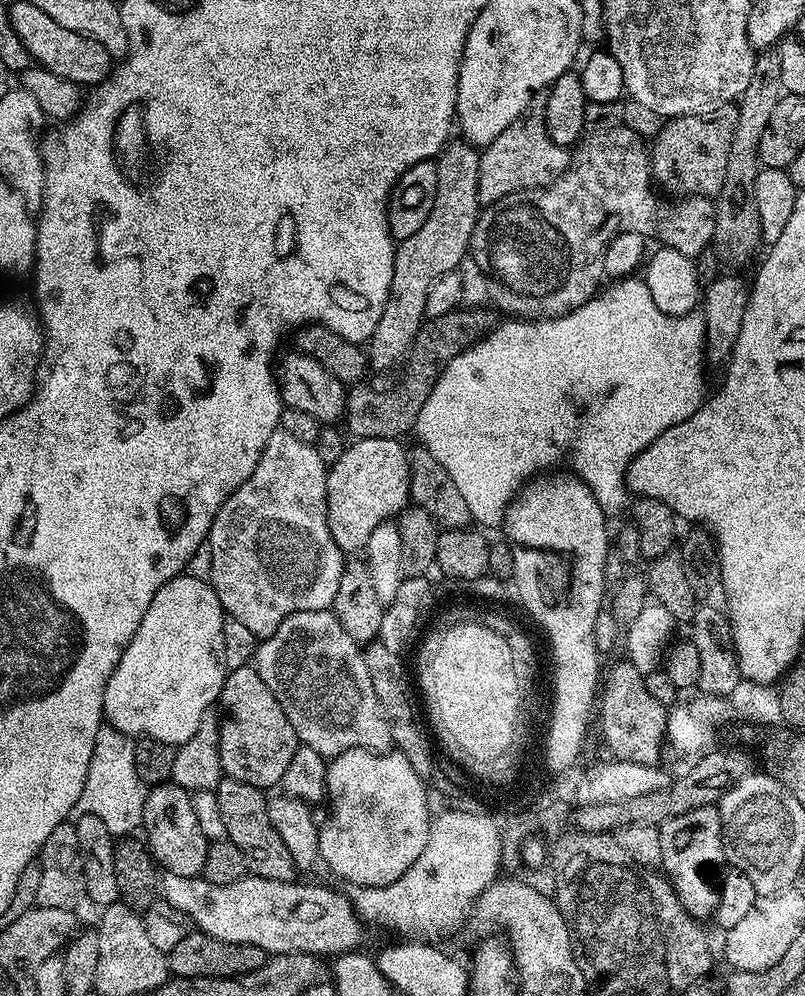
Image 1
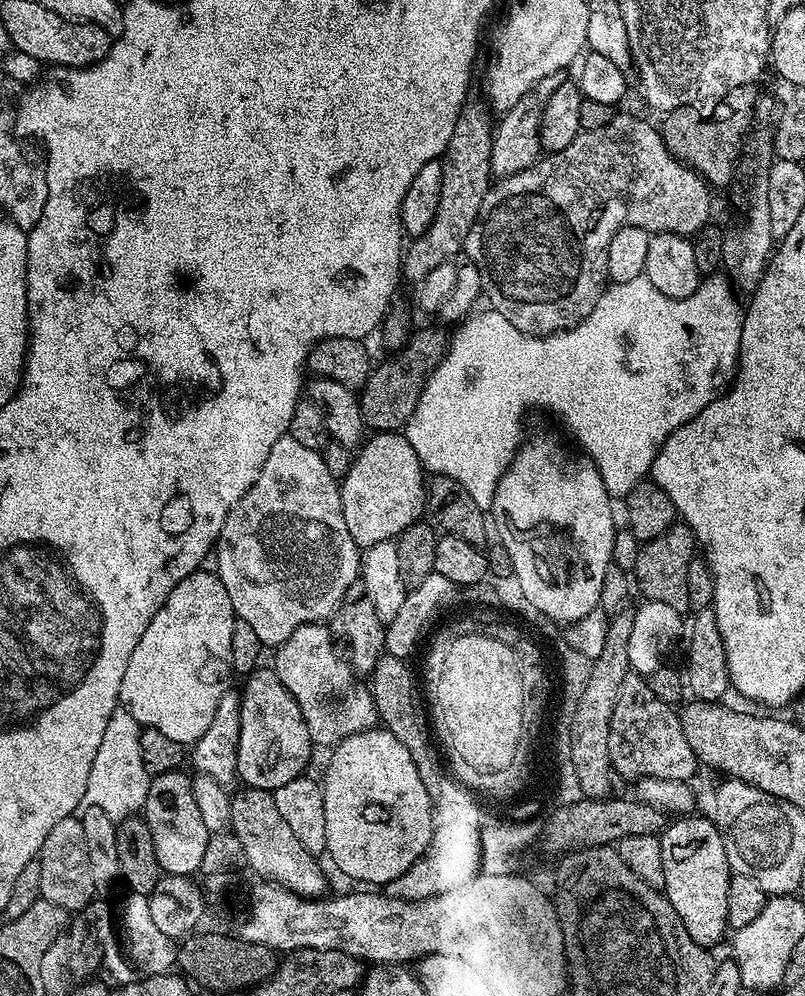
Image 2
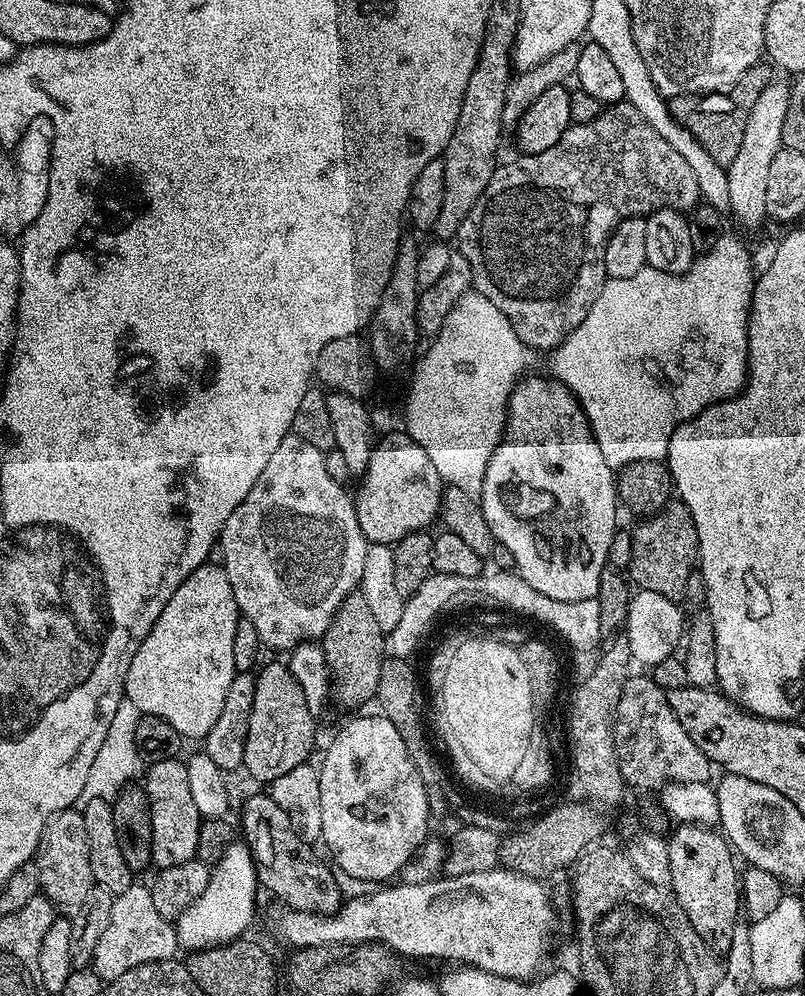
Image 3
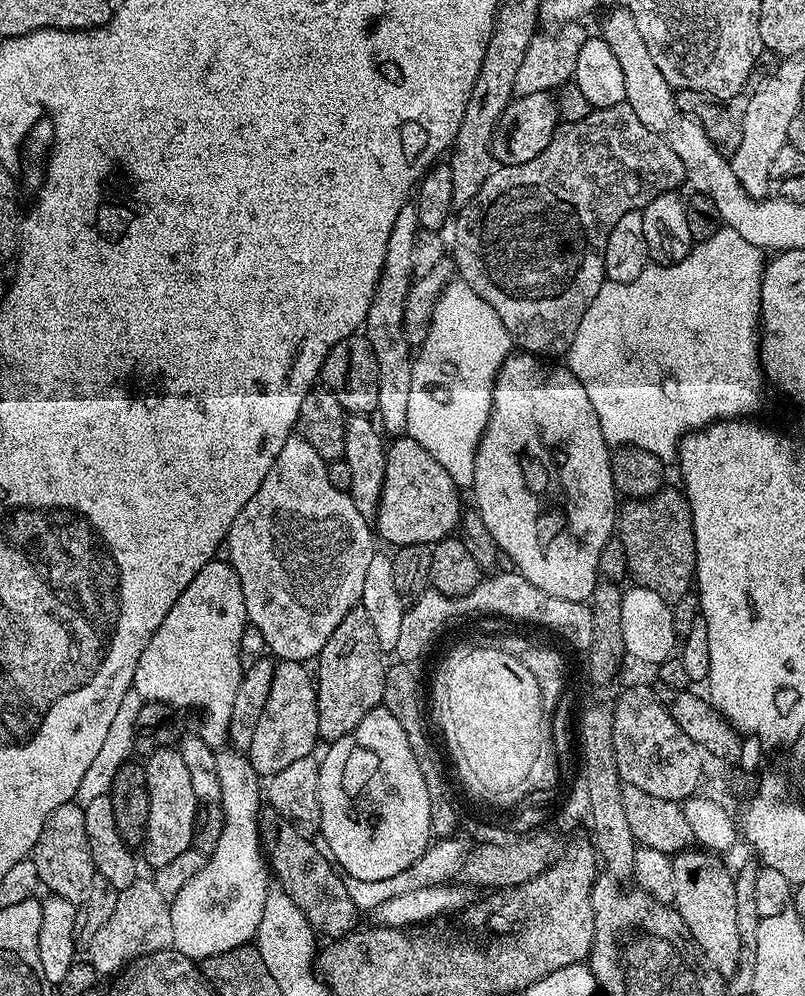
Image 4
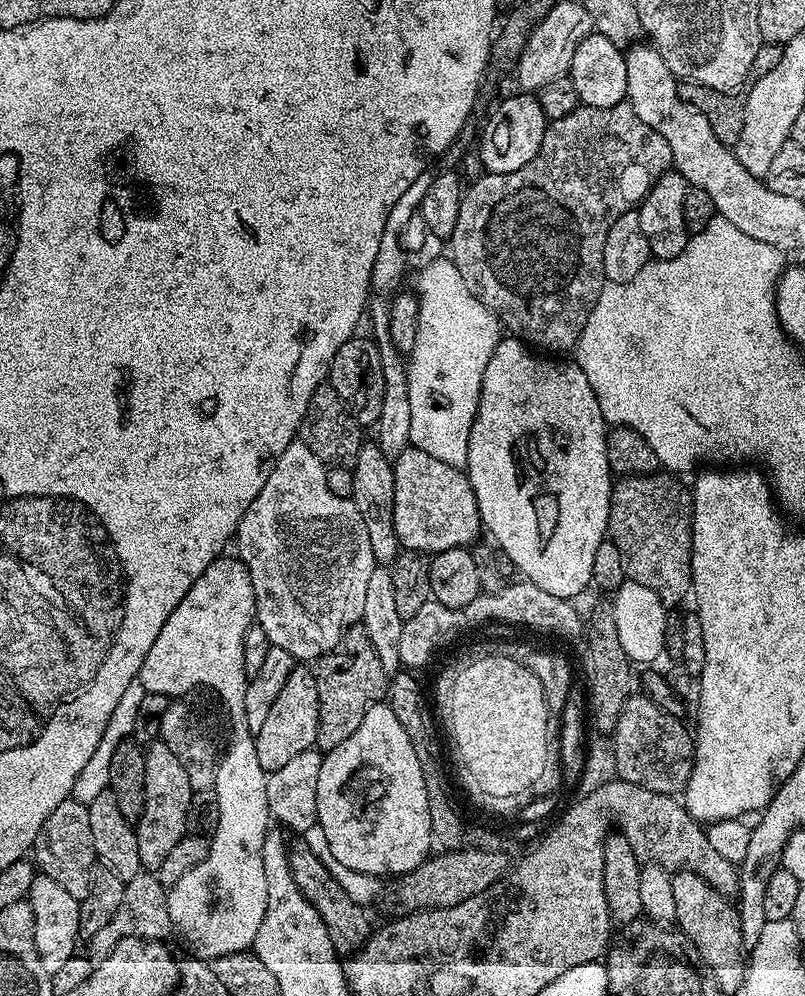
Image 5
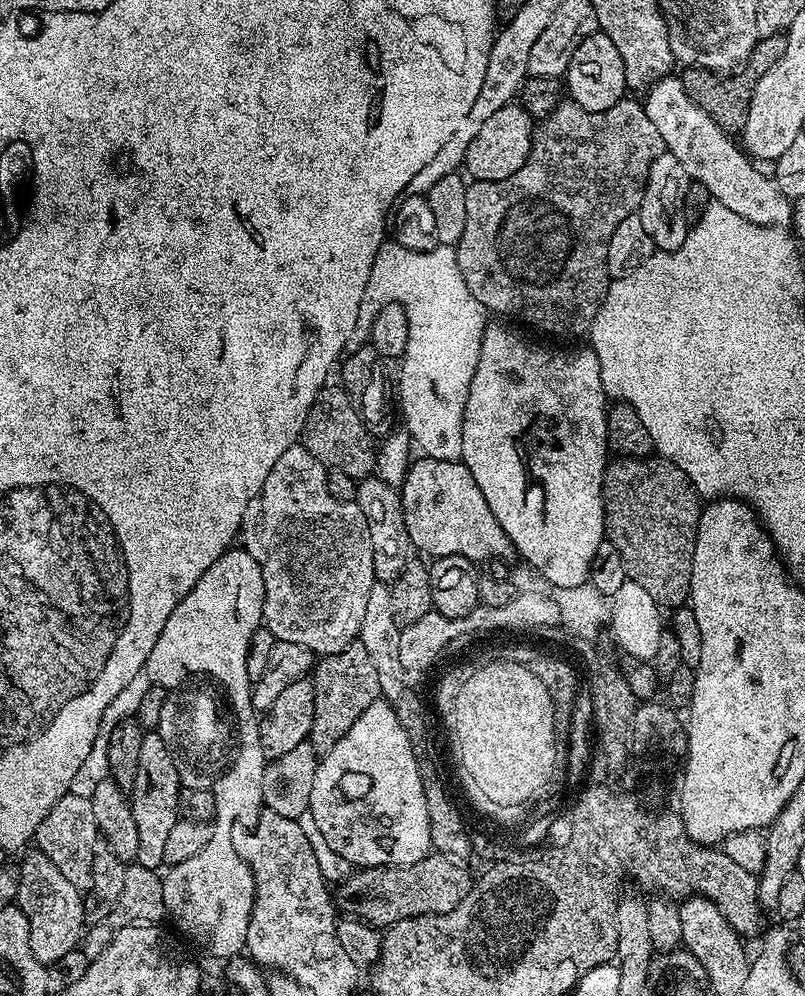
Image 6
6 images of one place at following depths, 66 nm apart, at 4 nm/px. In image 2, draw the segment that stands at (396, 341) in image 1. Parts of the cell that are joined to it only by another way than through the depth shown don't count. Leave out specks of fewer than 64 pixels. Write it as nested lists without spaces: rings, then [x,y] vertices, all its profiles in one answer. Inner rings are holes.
[[[472,103],[460,112],[458,122],[454,126],[454,134],[450,134],[450,142],[440,160],[442,198],[438,198],[434,222],[430,222],[427,230],[407,245],[402,256],[402,276],[405,281],[408,279],[412,280],[411,282],[419,282],[430,270],[434,270],[434,266],[445,264],[461,255],[466,234],[470,234],[470,226],[474,226],[474,218],[478,218],[482,198],[486,198],[494,180],[490,166],[494,120],[485,112]]]

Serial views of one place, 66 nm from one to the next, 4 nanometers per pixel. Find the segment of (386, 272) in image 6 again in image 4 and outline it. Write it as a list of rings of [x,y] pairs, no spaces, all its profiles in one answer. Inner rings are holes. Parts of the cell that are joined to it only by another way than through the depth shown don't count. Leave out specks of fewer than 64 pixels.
[[[453,278],[441,287],[428,333],[412,362],[406,435],[414,438],[414,442],[418,442],[418,446],[422,446],[458,486],[471,485],[474,478],[474,458],[492,409],[492,384],[513,348],[512,336],[506,326],[502,326],[502,318],[494,314],[494,306],[478,298],[465,280]]]

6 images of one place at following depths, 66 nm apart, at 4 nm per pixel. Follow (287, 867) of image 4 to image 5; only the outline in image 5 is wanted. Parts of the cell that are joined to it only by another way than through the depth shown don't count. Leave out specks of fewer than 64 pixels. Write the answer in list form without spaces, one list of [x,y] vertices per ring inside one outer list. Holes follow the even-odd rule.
[[[300,842],[297,848],[293,847],[288,854],[292,873],[296,885],[302,890],[302,894],[318,910],[322,922],[328,927],[330,942],[334,942],[337,953],[347,958],[353,952],[359,950],[368,941],[374,931],[374,924],[368,921],[366,908],[358,902],[352,902],[345,890],[338,886],[334,878],[330,876],[326,866],[308,848],[307,844]]]

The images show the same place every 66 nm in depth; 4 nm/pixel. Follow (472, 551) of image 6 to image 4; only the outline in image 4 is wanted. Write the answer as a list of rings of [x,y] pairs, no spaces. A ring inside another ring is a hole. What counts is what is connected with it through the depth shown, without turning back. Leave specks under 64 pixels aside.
[[[406,434],[395,437],[384,454],[384,484],[380,487],[380,503],[376,505],[375,535],[391,546],[431,546],[449,539],[462,524],[460,492],[454,478],[414,438]]]

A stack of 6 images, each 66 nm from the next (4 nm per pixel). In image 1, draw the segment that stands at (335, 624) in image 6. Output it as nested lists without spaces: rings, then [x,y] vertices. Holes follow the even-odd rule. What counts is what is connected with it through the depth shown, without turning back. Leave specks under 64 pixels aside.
[[[277,430],[270,438],[270,442],[266,442],[266,450],[262,450],[262,458],[258,458],[258,466],[254,466],[254,474],[250,474],[250,478],[246,478],[246,482],[242,482],[242,486],[238,486],[238,490],[234,490],[234,494],[230,494],[230,498],[226,498],[226,502],[218,510],[218,514],[210,526],[206,544],[213,555],[210,577],[212,589],[218,594],[218,602],[222,602],[225,613],[231,619],[242,622],[242,626],[247,626],[258,638],[274,634],[274,630],[278,630],[280,623],[295,612],[322,610],[323,608],[331,609],[334,598],[338,594],[338,582],[342,582],[342,570],[346,563],[346,553],[338,547],[330,534],[328,495],[326,494],[327,481],[328,468],[322,462],[322,458],[318,458],[318,450],[315,444],[298,442],[298,439],[294,438],[293,435],[283,430]]]

